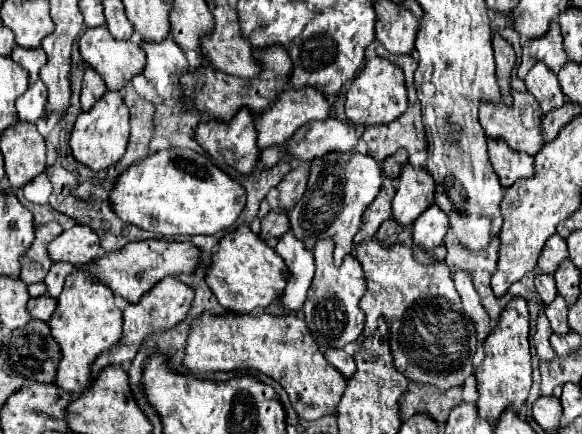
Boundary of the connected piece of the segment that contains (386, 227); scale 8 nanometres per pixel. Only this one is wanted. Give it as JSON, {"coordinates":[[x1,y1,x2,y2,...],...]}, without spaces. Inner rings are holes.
{"coordinates":[[387,220,381,224,379,232,375,234,375,240,383,246,393,246,393,244,411,246,411,228,405,228,395,220]]}

